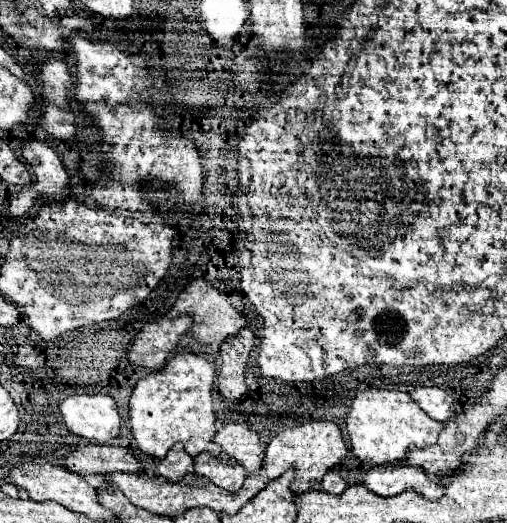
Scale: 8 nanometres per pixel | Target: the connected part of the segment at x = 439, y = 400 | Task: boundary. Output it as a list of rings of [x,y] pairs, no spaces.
[[[418,386],[417,389],[413,389],[411,393],[411,399],[435,421],[445,421],[449,419],[455,411],[453,411],[453,397],[443,391],[443,389],[437,389],[437,387],[424,387]]]

